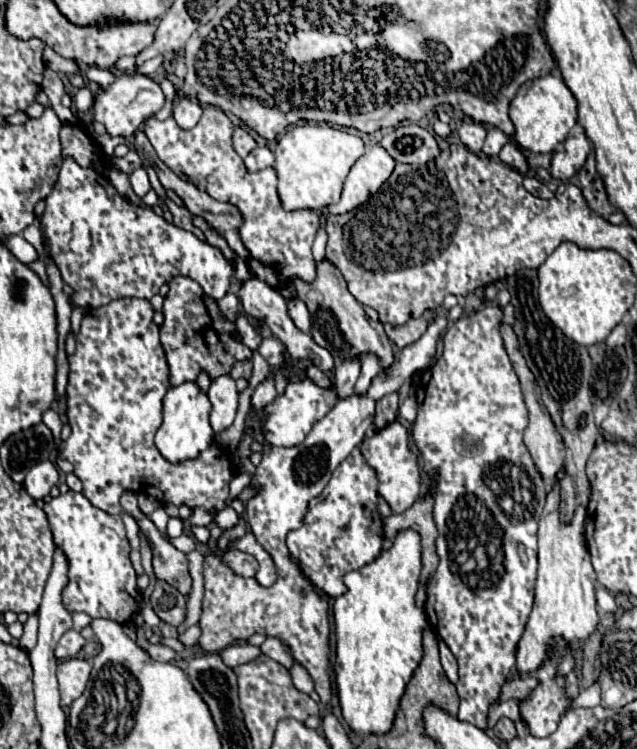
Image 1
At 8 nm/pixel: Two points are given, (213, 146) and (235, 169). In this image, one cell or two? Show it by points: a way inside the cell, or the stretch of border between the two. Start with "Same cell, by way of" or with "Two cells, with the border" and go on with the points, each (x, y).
Same cell, by way of (220, 161)

